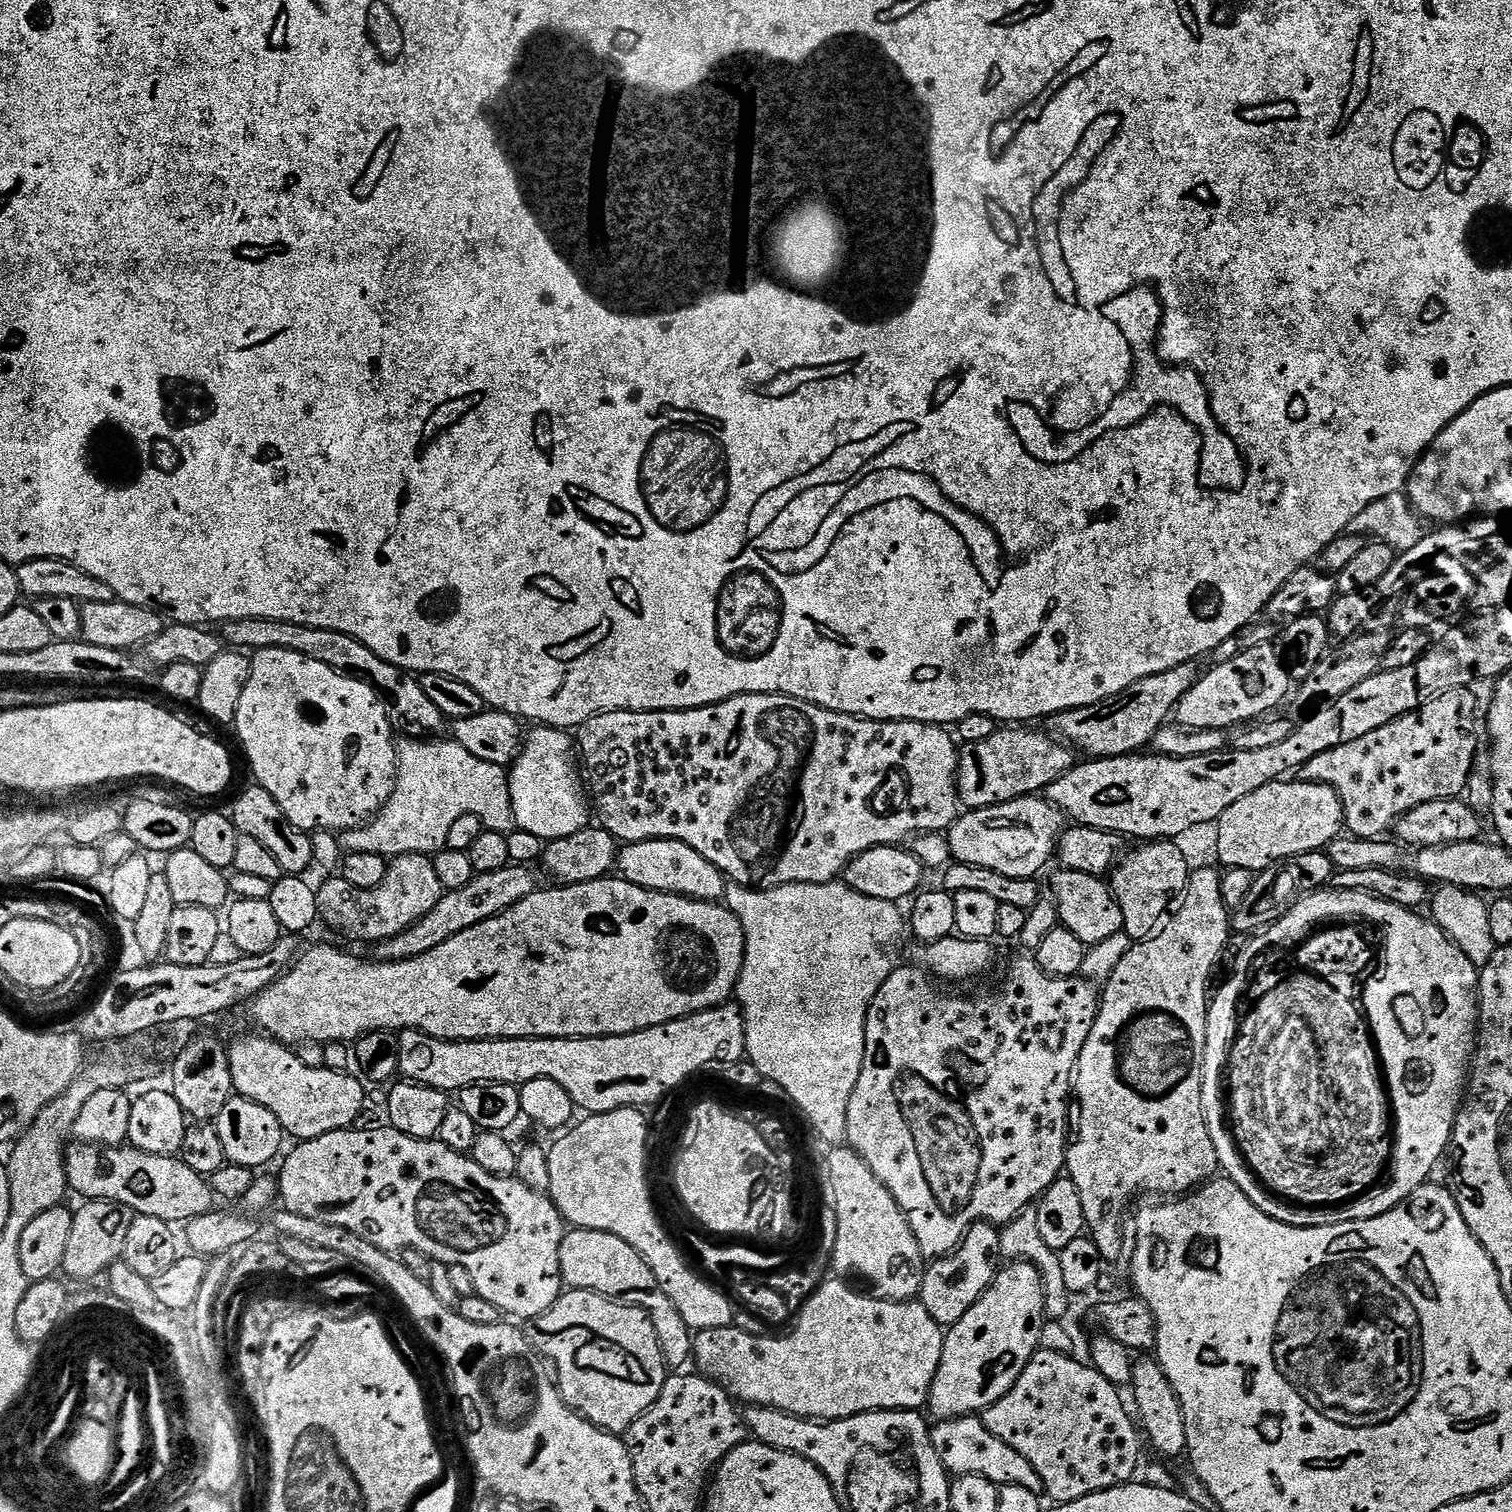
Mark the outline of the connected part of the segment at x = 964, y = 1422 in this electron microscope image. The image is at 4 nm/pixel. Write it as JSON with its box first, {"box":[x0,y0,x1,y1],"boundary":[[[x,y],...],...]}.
{"box":[931,1415,1043,1493],"boundary":[[[979,1415],[959,1416],[956,1420],[940,1420],[931,1425],[932,1445],[942,1462],[942,1466],[953,1477],[978,1474],[998,1486],[1013,1484],[1026,1486],[1026,1490],[1043,1493],[1042,1478],[1038,1478],[1038,1470],[1013,1450],[1006,1446],[1002,1438],[994,1438],[990,1430],[986,1430],[983,1419]]]}

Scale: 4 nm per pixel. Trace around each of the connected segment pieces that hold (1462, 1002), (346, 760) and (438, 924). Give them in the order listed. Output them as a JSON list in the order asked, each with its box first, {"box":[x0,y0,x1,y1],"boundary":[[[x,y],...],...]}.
[{"box":[1202,892,1480,1230],"boundary":[[[1360,892],[1356,896],[1356,912],[1361,921],[1369,920],[1372,924],[1381,924],[1384,927],[1384,936],[1388,939],[1384,944],[1384,969],[1380,972],[1380,980],[1376,976],[1369,978],[1368,985],[1364,988],[1364,1004],[1362,1003],[1371,1035],[1374,1037],[1375,1047],[1378,1049],[1378,1060],[1382,1065],[1383,1075],[1386,1077],[1386,1088],[1390,1093],[1390,1108],[1394,1113],[1394,1147],[1390,1157],[1392,1181],[1385,1188],[1373,1187],[1367,1194],[1339,1206],[1293,1206],[1277,1198],[1267,1187],[1262,1186],[1261,1181],[1248,1167],[1226,1123],[1226,1100],[1225,1097],[1224,1100],[1220,1097],[1220,1079],[1223,1076],[1225,1079],[1232,1055],[1232,1046],[1236,1043],[1238,1035],[1236,1007],[1242,1002],[1242,993],[1228,992],[1227,986],[1221,983],[1215,989],[1208,1006],[1202,1106],[1210,1130],[1210,1138],[1214,1142],[1214,1150],[1218,1150],[1218,1162],[1223,1175],[1230,1182],[1234,1182],[1234,1186],[1238,1186],[1238,1190],[1242,1190],[1242,1194],[1246,1194],[1246,1198],[1250,1198],[1250,1202],[1258,1206],[1258,1210],[1262,1210],[1262,1214],[1274,1218],[1274,1222],[1282,1222],[1286,1226],[1298,1226],[1302,1230],[1310,1230],[1318,1226],[1338,1226],[1342,1222],[1362,1222],[1366,1218],[1378,1218],[1378,1214],[1386,1214],[1394,1210],[1394,1206],[1410,1198],[1414,1190],[1429,1183],[1428,1175],[1433,1169],[1434,1162],[1446,1156],[1452,1143],[1456,1115],[1460,1113],[1460,1105],[1464,1103],[1472,1057],[1476,1050],[1477,989],[1480,987],[1480,974],[1474,962],[1470,962],[1470,958],[1466,958],[1462,950],[1458,950],[1456,943],[1445,932],[1441,932],[1432,919],[1424,917],[1423,920],[1419,911],[1391,904],[1382,898],[1371,896],[1369,892]]]},{"box":[234,650,397,834],"boundary":[[[262,650],[252,656],[252,669],[250,670],[250,682],[246,682],[246,690],[242,690],[242,698],[238,702],[234,729],[240,735],[240,744],[248,755],[248,764],[256,775],[255,783],[264,788],[278,806],[282,806],[282,814],[294,822],[303,832],[316,834],[321,828],[324,832],[339,834],[349,832],[352,828],[367,825],[372,817],[377,816],[386,806],[386,802],[394,794],[396,789],[396,750],[397,741],[392,741],[394,729],[378,694],[366,682],[358,682],[349,676],[343,676],[340,672],[330,670],[330,666],[322,666],[322,662],[314,662],[314,658],[306,658],[302,654],[294,654],[294,650]]]},{"box":[374,866,538,961],"boundary":[[[509,866],[493,872],[482,872],[473,876],[462,890],[445,892],[444,897],[426,914],[426,918],[416,921],[402,934],[389,940],[381,940],[375,945],[374,953],[377,961],[409,960],[418,958],[418,954],[426,954],[426,950],[434,950],[434,946],[442,946],[454,934],[462,934],[462,930],[470,930],[470,926],[478,926],[478,922],[486,922],[522,902],[522,898],[530,898],[530,894],[538,891],[536,876],[528,866]]]}]

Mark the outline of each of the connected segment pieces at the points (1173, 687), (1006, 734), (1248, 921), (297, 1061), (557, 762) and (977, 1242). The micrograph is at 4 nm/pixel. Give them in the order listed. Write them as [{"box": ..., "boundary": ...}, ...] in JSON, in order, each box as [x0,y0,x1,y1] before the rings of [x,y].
[{"box":[1047,660,1200,758],"boundary":[[[1191,660],[1182,666],[1174,666],[1174,670],[1142,678],[1134,682],[1134,686],[1102,702],[1047,717],[1047,727],[1077,753],[1085,752],[1083,755],[1088,758],[1131,756],[1139,753],[1151,745],[1154,734],[1158,734],[1158,730],[1169,723],[1170,717],[1175,713],[1176,703],[1200,680],[1200,666],[1197,661]]]},{"box":[956,726,1074,809],"boundary":[[[1004,726],[982,742],[959,745],[956,794],[965,809],[989,808],[1043,793],[1070,771],[1074,763],[1073,749],[1047,731],[1035,732],[1032,728],[1035,727]]]},{"box":[1230,851,1334,933],"boundary":[[[1327,851],[1300,853],[1272,867],[1264,869],[1253,879],[1250,886],[1250,894],[1242,906],[1234,909],[1230,916],[1230,928],[1233,933],[1248,932],[1255,933],[1272,923],[1281,914],[1288,911],[1297,900],[1305,897],[1310,892],[1318,892],[1331,881],[1334,869]]]},{"box":[228,1035,366,1142],"boundary":[[[255,1035],[244,1036],[228,1048],[232,1087],[237,1095],[270,1110],[285,1133],[298,1142],[349,1129],[358,1122],[366,1100],[361,1079],[342,1070],[306,1066],[291,1047],[272,1037]]]},{"box":[508,726,590,842],"boundary":[[[536,726],[531,730],[529,736],[527,733],[523,737],[520,753],[508,772],[508,802],[516,819],[515,827],[545,842],[567,838],[590,824],[590,801],[578,767],[574,740],[562,728]]]},{"box":[918,1222,1001,1326],"boundary":[[[981,1222],[964,1235],[964,1240],[951,1256],[933,1259],[925,1267],[918,1302],[926,1306],[926,1314],[930,1314],[934,1322],[942,1326],[956,1324],[958,1318],[962,1318],[962,1314],[982,1298],[1001,1267],[1000,1228]]]}]

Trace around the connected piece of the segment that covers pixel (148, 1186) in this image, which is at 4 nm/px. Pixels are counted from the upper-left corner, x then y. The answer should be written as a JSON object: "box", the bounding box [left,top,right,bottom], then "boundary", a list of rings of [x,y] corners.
{"box":[66,1144,214,1222],"boundary":[[[85,1144],[79,1150],[81,1152],[69,1151],[67,1153],[66,1167],[69,1189],[73,1193],[77,1192],[84,1200],[113,1200],[131,1208],[133,1213],[162,1218],[169,1222],[177,1222],[176,1220],[187,1222],[213,1211],[214,1193],[211,1183],[194,1170],[190,1170],[190,1166],[186,1166],[183,1160],[175,1156],[146,1154],[131,1146]]]}

